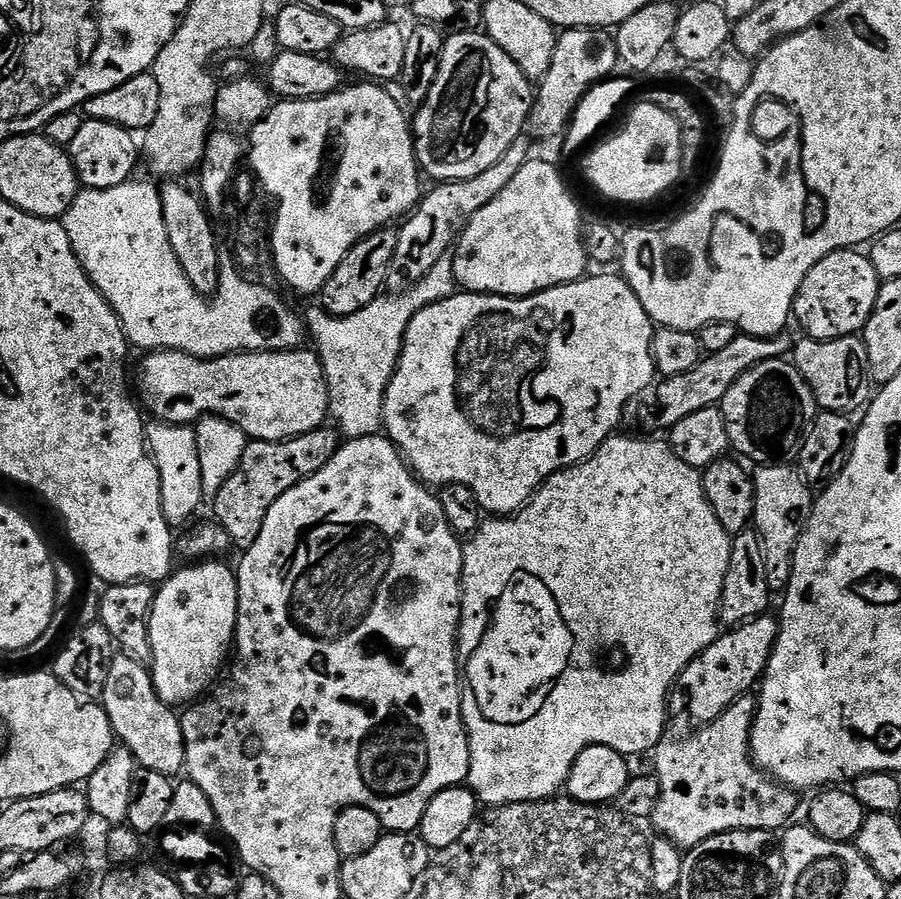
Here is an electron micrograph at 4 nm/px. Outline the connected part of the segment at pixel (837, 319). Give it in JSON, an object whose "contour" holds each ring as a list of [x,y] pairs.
{"contour":[[[843,248],[840,252],[822,258],[822,262],[815,264],[810,270],[810,274],[806,274],[806,278],[792,303],[792,315],[795,323],[800,323],[800,328],[804,331],[801,333],[807,339],[833,340],[834,338],[846,338],[863,333],[866,322],[878,302],[882,281],[874,270],[871,255],[864,253],[863,256],[860,252],[863,251]]]}

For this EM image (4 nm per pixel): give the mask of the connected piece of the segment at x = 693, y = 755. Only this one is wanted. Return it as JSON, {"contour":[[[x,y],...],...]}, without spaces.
{"contour":[[[749,694],[747,696],[740,696],[722,715],[718,718],[714,718],[710,723],[697,727],[696,733],[693,736],[688,736],[685,740],[671,740],[671,738],[665,739],[663,742],[656,745],[654,749],[654,757],[656,756],[656,769],[654,769],[654,775],[660,782],[660,797],[656,800],[653,814],[650,819],[650,824],[657,828],[659,835],[676,845],[681,850],[687,850],[689,848],[696,848],[702,842],[706,842],[710,838],[714,838],[718,834],[723,832],[741,832],[742,830],[762,830],[763,832],[775,833],[776,828],[784,830],[789,827],[792,815],[796,812],[796,796],[797,793],[793,789],[785,788],[783,784],[778,780],[773,780],[771,776],[766,772],[761,772],[756,767],[752,759],[752,749],[750,747],[752,743],[752,723],[756,717],[756,705],[758,703],[755,695]]]}

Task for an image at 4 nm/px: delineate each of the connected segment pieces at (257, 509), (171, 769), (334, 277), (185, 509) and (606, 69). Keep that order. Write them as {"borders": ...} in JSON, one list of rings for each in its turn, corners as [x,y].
{"borders":[[[[332,426],[315,428],[310,430],[310,434],[302,434],[289,440],[249,439],[242,454],[242,462],[238,462],[234,474],[226,478],[214,502],[215,523],[224,528],[231,547],[247,550],[254,546],[254,542],[258,542],[258,534],[262,534],[262,522],[270,506],[274,506],[274,502],[278,502],[278,498],[282,498],[286,490],[298,486],[298,482],[322,470],[322,466],[326,466],[326,462],[334,458],[337,447],[338,432]]],[[[116,654],[112,657],[112,665],[106,674],[106,686],[102,697],[102,707],[108,716],[112,727],[113,737],[123,747],[134,754],[137,765],[146,770],[158,770],[158,774],[175,777],[176,771],[184,768],[184,735],[180,725],[180,716],[158,694],[158,690],[152,681],[152,673],[149,665],[134,662],[134,658],[123,654]]],[[[395,227],[379,228],[366,238],[359,240],[342,258],[338,270],[330,274],[326,286],[318,293],[319,307],[331,316],[349,316],[358,314],[362,306],[370,306],[376,297],[385,291],[388,282],[388,263],[394,258],[398,246],[399,231]]],[[[186,424],[147,425],[146,439],[152,461],[158,466],[158,478],[162,490],[162,514],[172,529],[180,527],[205,503],[202,494],[202,466],[198,463],[198,438],[195,427]]],[[[566,28],[556,37],[554,62],[539,81],[527,127],[537,141],[563,136],[572,123],[572,115],[582,98],[602,80],[607,80],[618,68],[616,42],[613,33],[599,28]]]]}

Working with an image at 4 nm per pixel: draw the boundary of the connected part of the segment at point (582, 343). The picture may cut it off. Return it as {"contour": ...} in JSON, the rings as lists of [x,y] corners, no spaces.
{"contour":[[[585,275],[582,280],[575,280],[569,284],[563,284],[557,288],[551,288],[545,292],[535,292],[533,296],[490,296],[479,292],[470,292],[467,290],[457,291],[456,295],[446,298],[442,302],[434,302],[430,306],[426,306],[418,314],[414,314],[414,318],[410,322],[410,326],[404,335],[404,345],[400,351],[400,361],[396,367],[396,373],[392,376],[390,386],[384,395],[384,426],[383,431],[386,433],[389,440],[400,449],[407,465],[416,474],[417,481],[423,482],[428,486],[443,486],[445,484],[461,484],[470,490],[474,490],[474,494],[478,498],[481,509],[485,513],[491,514],[496,518],[505,516],[515,516],[525,504],[531,500],[533,494],[537,492],[554,475],[555,472],[560,472],[563,468],[572,468],[575,464],[582,463],[583,460],[589,460],[598,449],[608,441],[608,437],[617,431],[616,428],[624,420],[624,411],[628,408],[628,403],[635,401],[643,396],[646,389],[651,388],[654,381],[657,379],[658,373],[656,363],[652,357],[652,337],[654,335],[654,325],[652,319],[646,314],[646,310],[642,306],[642,302],[634,294],[634,290],[624,279],[623,275],[616,276],[592,276]]]}

